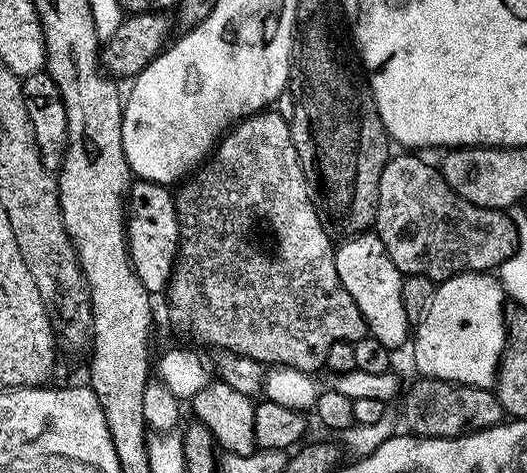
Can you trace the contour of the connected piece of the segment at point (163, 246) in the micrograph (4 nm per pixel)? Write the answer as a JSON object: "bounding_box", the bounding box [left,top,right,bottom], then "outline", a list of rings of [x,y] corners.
{"bounding_box":[125,179,179,293],"outline":[[[148,179],[132,182],[125,203],[125,222],[127,251],[137,277],[141,277],[141,285],[152,293],[166,292],[171,271],[175,268],[175,257],[179,254],[179,226],[172,188],[162,183],[151,183]]]}

